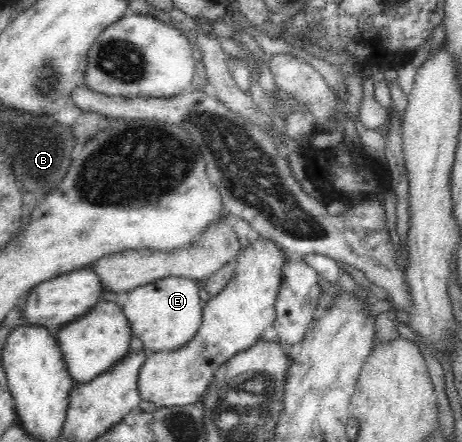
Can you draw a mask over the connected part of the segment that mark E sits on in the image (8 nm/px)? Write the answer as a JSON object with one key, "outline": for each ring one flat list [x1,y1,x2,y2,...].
{"outline":[[170,276,128,290,127,301,120,308,130,325,131,334,140,338,144,349,152,353,176,350,194,336,202,322,200,294,195,280]]}

